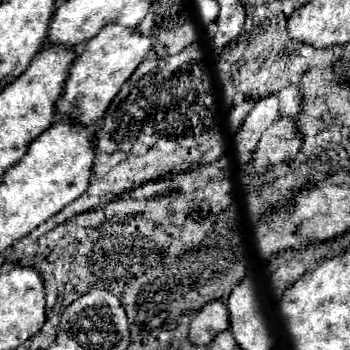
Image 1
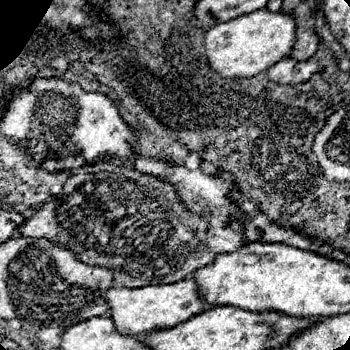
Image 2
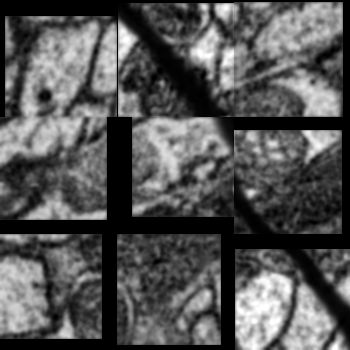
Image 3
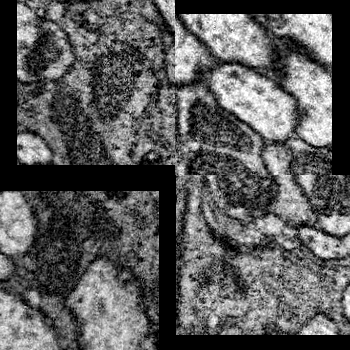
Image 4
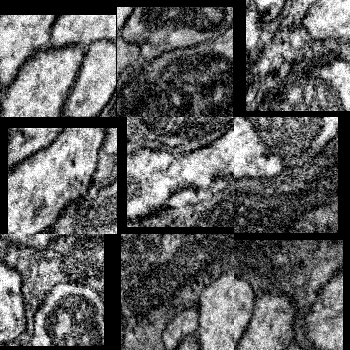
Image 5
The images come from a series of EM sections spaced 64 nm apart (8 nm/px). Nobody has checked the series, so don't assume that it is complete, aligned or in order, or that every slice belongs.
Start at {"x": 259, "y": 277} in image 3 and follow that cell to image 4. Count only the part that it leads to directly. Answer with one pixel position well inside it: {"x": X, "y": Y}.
{"x": 3, "y": 220}

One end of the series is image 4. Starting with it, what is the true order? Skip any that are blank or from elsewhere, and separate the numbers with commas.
4, 1, 2, 5, 3

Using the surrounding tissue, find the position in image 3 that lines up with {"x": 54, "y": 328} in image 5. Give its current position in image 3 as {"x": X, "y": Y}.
{"x": 74, "y": 316}

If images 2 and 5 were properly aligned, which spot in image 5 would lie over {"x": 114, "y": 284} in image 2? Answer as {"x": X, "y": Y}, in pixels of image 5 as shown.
{"x": 132, "y": 63}

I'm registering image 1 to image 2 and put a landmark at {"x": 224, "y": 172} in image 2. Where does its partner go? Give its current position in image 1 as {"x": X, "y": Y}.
{"x": 164, "y": 207}

